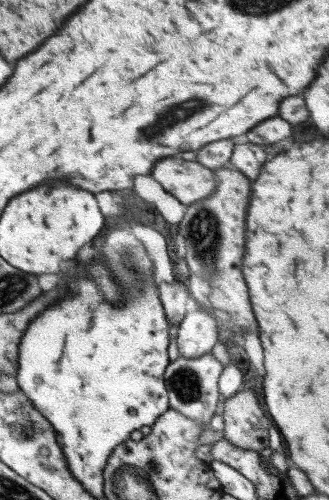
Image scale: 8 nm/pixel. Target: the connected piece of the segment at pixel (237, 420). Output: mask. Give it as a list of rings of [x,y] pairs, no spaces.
[[[248,387],[224,400],[223,438],[233,446],[264,452],[268,449],[268,427],[272,424]]]

